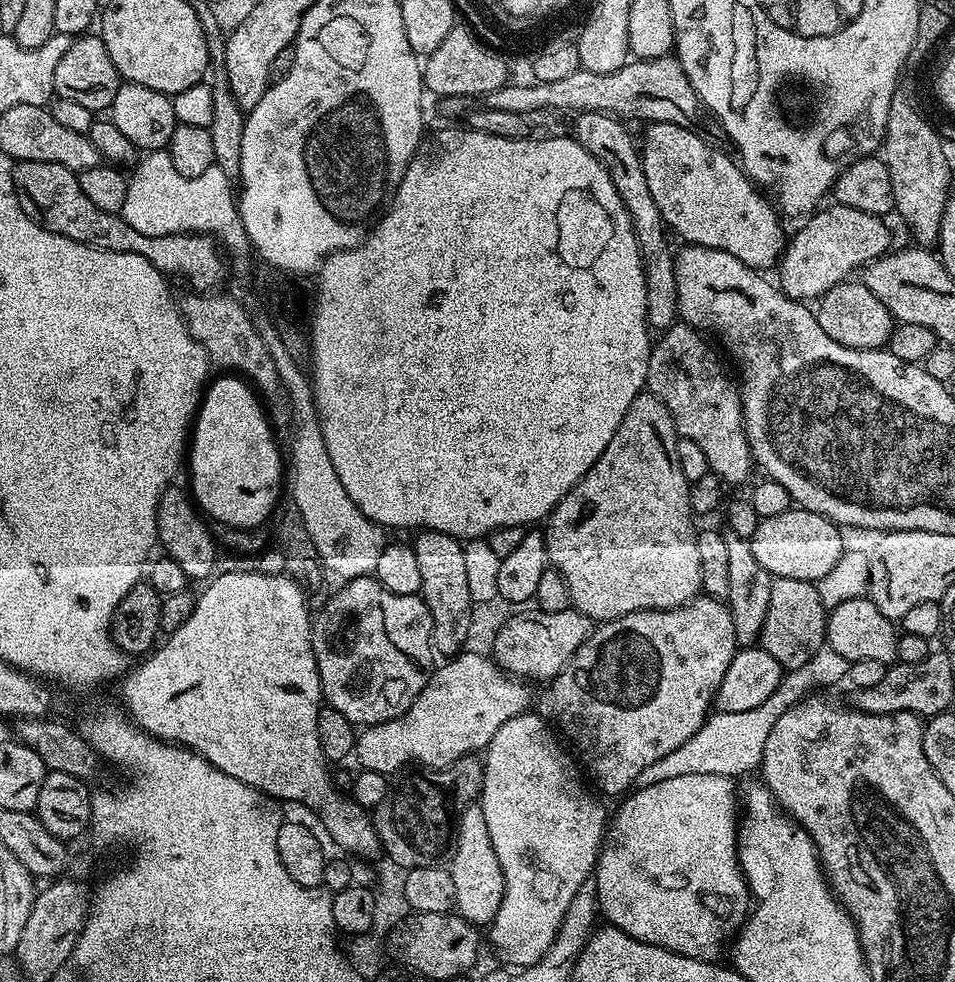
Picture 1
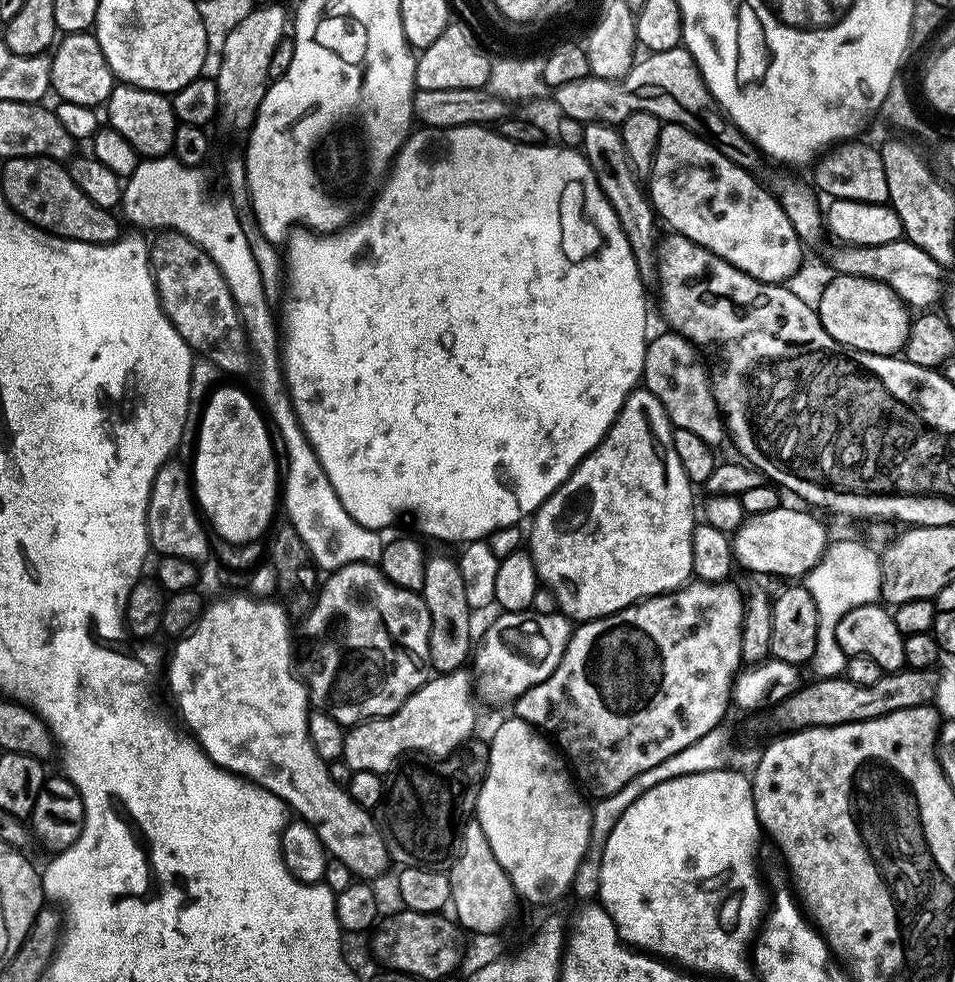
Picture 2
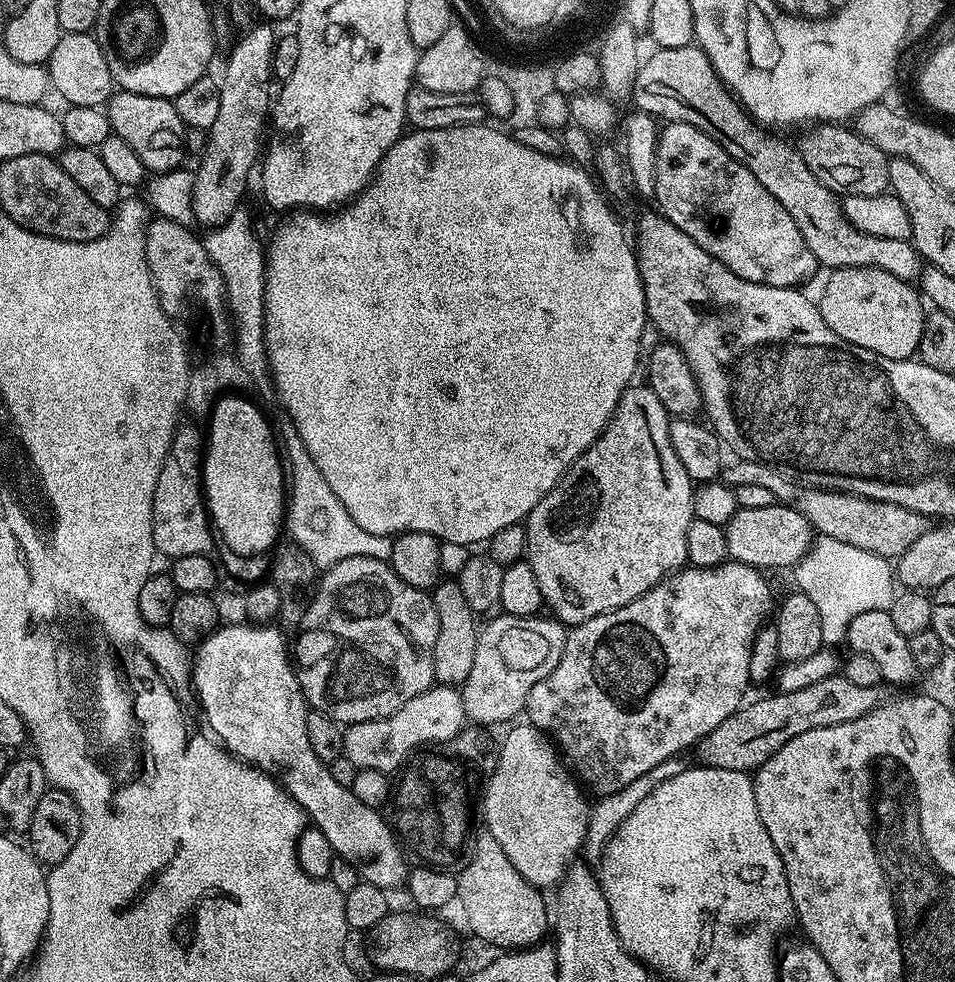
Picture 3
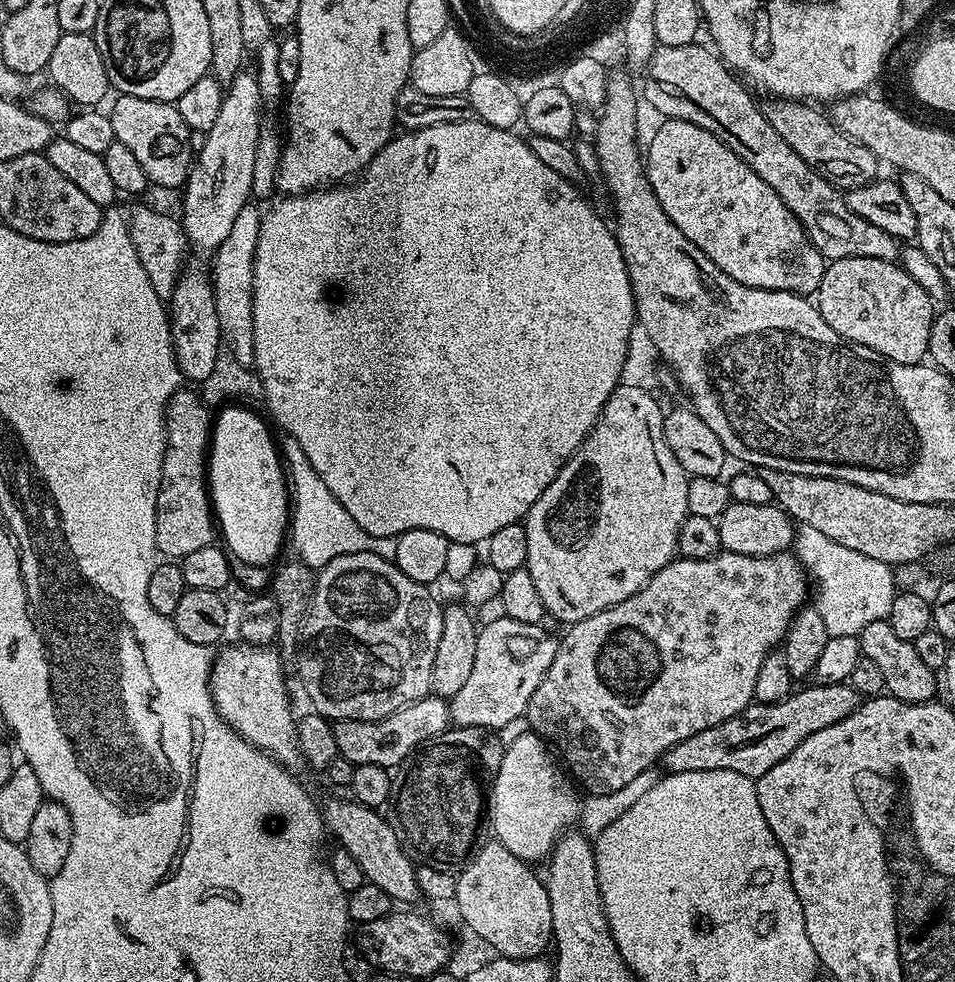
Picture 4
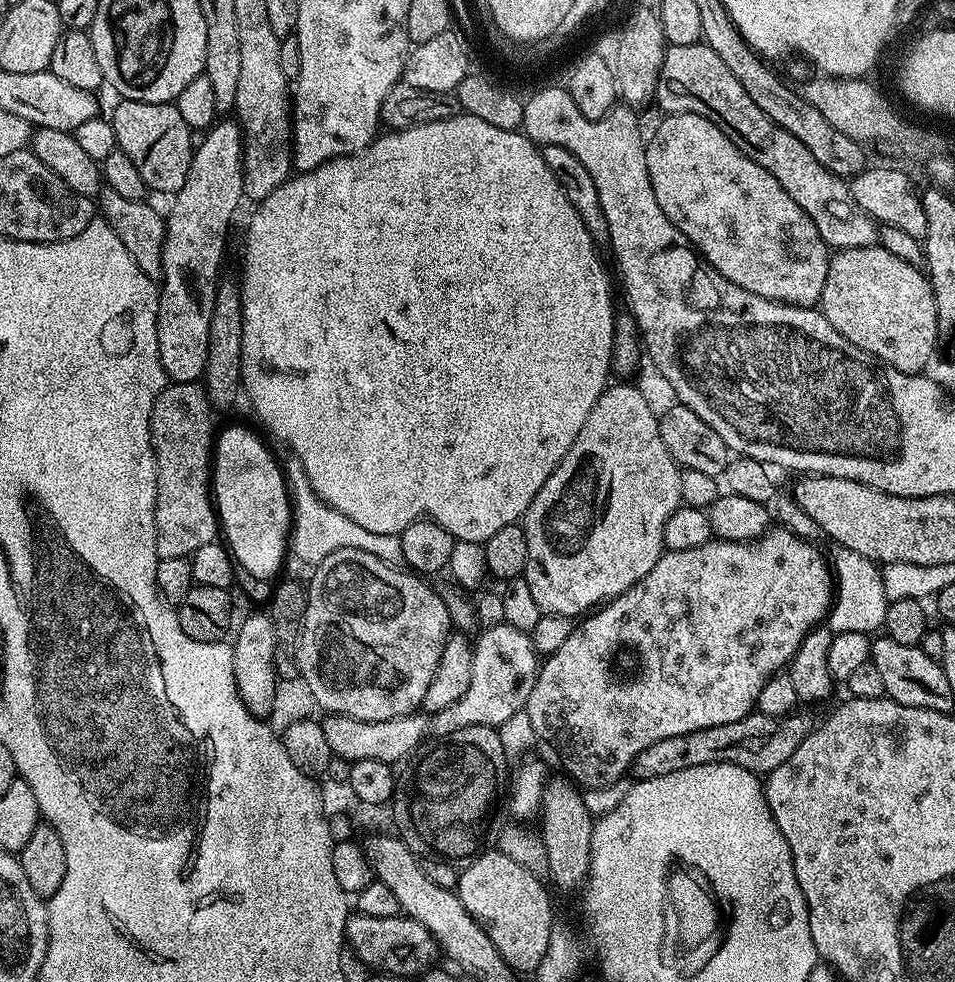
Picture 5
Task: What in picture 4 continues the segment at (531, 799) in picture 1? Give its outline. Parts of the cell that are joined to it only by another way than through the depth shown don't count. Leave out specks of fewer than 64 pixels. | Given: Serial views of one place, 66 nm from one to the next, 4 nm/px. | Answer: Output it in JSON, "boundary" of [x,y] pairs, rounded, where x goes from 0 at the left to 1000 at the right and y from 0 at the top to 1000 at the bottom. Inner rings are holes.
{"boundary":[[[556,743],[549,745],[542,752],[531,755],[526,780],[521,780],[521,788],[510,808],[509,835],[510,838],[511,835],[515,838],[514,850],[523,855],[526,862],[530,862],[530,866],[534,866],[534,870],[538,870],[543,876],[573,877],[583,855],[604,838],[607,830],[608,812],[606,810],[603,812],[604,803],[601,801],[600,795],[594,789],[591,791],[586,787],[587,779],[584,774],[584,779],[582,779],[581,773],[583,774],[583,771],[576,765],[570,751],[561,748]]]}

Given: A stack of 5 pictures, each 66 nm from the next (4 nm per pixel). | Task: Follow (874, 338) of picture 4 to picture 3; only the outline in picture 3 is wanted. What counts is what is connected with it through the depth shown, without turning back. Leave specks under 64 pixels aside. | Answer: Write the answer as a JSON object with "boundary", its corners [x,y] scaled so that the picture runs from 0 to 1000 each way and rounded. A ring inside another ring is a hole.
{"boundary":[[[872,273],[866,280],[857,313],[865,332],[877,344],[933,367],[960,362],[970,314],[964,298],[954,288],[918,273]]]}

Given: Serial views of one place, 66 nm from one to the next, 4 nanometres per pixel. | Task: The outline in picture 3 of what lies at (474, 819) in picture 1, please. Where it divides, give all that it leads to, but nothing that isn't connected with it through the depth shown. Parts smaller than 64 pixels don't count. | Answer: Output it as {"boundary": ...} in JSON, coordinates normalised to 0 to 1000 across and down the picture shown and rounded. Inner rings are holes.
{"boundary":[[[503,845],[503,848],[497,848],[496,859],[498,855],[498,865],[493,865],[492,872],[495,872],[495,876],[491,875],[489,879],[485,881],[486,889],[481,889],[480,892],[480,922],[486,928],[486,937],[490,940],[490,945],[499,953],[503,957],[508,957],[511,961],[516,961],[517,964],[524,965],[519,967],[543,967],[546,965],[555,965],[558,961],[564,961],[571,956],[570,952],[575,952],[576,949],[576,925],[570,922],[566,905],[559,903],[555,898],[551,898],[551,894],[547,894],[547,890],[542,890],[542,886],[538,886],[538,882],[534,878],[534,874],[530,874],[530,866],[526,866],[526,862],[521,862],[519,854],[515,852],[509,845]]]}

